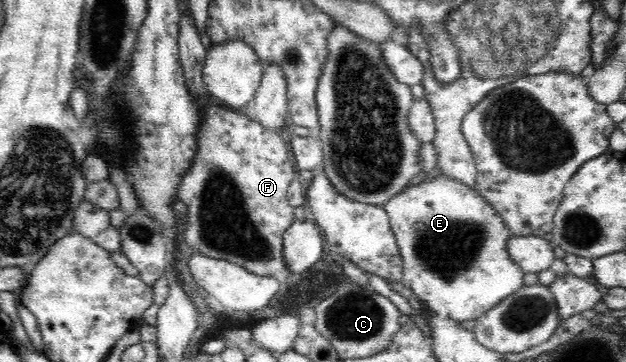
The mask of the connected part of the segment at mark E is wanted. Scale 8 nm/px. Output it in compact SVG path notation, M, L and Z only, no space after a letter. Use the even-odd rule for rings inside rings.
M431 175L418 184L407 186L404 191L389 199L384 204L384 208L391 220L391 228L395 233L395 239L399 245L402 258L421 258L421 262L425 262L425 266L421 266L421 270L417 270L417 266L413 266L413 282L409 282L409 288L414 292L415 303L429 306L429 308L425 308L429 316L449 314L449 318L457 318L457 322L475 320L484 315L490 308L493 308L498 302L511 294L515 294L524 286L523 275L525 272L511 260L507 250L507 241L509 237L513 236L510 228L507 228L507 225L502 221L501 215L474 188L446 176Z

